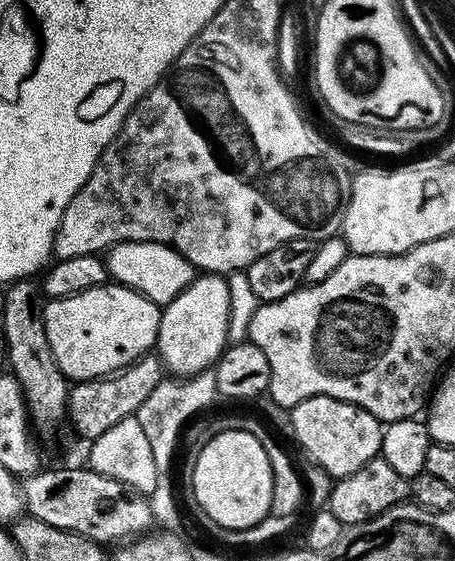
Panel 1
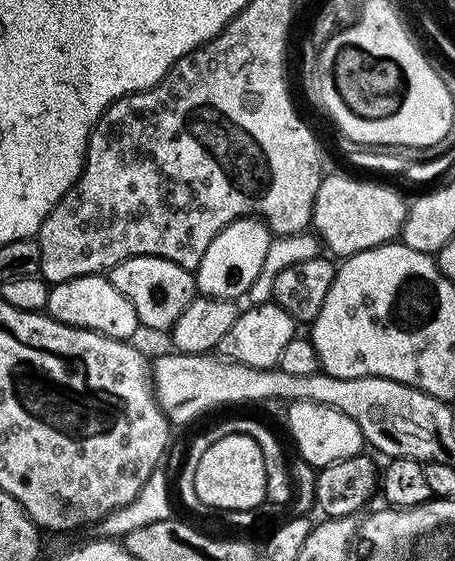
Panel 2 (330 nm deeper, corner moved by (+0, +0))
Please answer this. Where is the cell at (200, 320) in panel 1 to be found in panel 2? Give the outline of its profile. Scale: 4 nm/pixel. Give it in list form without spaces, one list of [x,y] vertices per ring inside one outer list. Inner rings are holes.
[[[245,218],[227,224],[214,242],[206,246],[206,254],[202,254],[202,262],[194,270],[199,295],[235,301],[247,297],[248,287],[262,271],[262,262],[266,262],[266,250],[270,250],[273,238],[268,225],[259,218]]]

